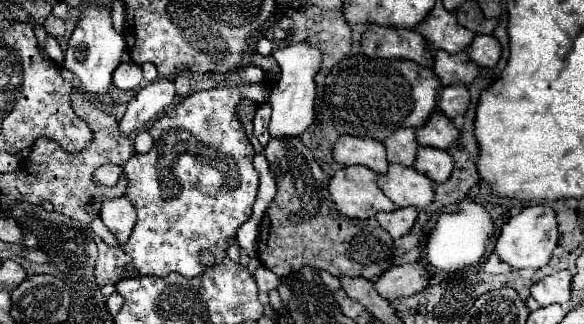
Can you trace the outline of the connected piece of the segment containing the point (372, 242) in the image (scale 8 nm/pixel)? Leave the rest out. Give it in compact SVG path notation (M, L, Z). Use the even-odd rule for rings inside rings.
M271 138L265 146L265 156L269 162L275 162L279 166L279 182L277 182L277 196L273 198L271 206L267 208L261 232L259 232L259 246L257 246L257 258L263 266L267 266L277 276L287 276L291 270L299 270L301 266L309 264L319 270L327 270L329 274L341 278L341 276L363 276L367 280L379 278L383 272L387 272L393 266L393 240L387 230L381 228L377 218L369 220L357 220L347 218L339 214L335 208L335 202L329 196L329 176L319 168L319 164L313 160L311 150L301 142L301 138ZM295 212L299 216L299 224L289 222L289 214Z

